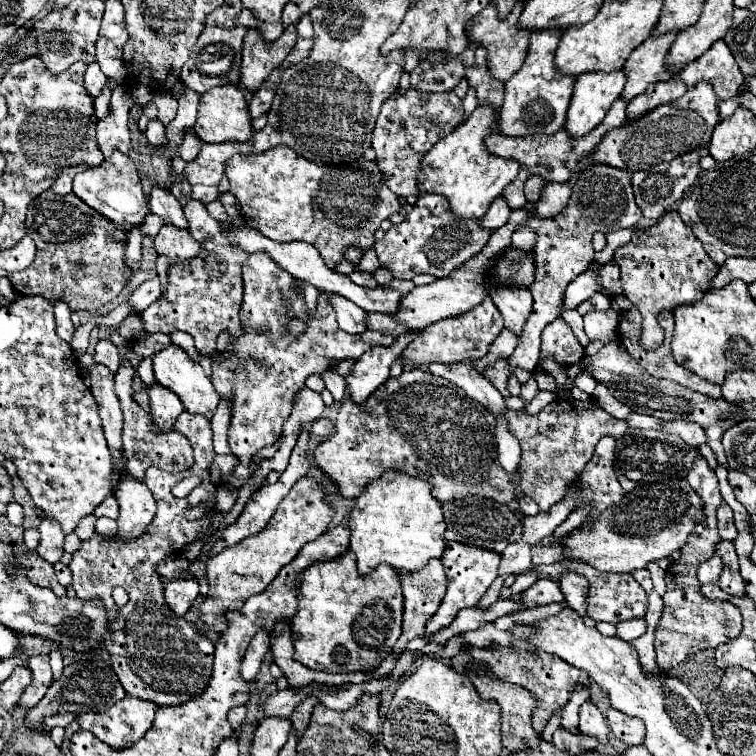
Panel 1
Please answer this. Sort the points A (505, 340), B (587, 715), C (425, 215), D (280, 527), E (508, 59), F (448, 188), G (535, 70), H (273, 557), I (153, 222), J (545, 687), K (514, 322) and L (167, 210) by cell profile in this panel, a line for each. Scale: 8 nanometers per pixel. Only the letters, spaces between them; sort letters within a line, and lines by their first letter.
A
B
C
D H
E
F
G
I
J
K
L

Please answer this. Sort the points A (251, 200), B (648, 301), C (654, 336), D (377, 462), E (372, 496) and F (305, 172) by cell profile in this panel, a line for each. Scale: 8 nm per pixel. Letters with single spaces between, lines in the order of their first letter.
A F
B C
D
E

